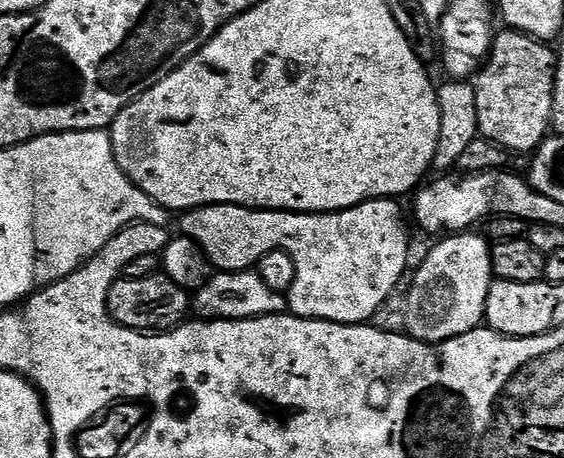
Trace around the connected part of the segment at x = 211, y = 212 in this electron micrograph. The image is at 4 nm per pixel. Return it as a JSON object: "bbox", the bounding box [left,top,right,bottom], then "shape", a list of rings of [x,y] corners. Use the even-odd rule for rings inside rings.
{"bbox":[181,198,410,326],"shape":[[[374,198],[370,202],[361,202],[359,206],[353,206],[347,210],[334,210],[331,214],[299,214],[289,210],[255,210],[248,206],[201,206],[195,210],[185,211],[181,215],[181,233],[187,238],[191,238],[198,247],[206,254],[206,259],[211,267],[222,272],[246,272],[257,267],[258,262],[269,250],[283,250],[296,264],[296,280],[292,284],[288,295],[288,310],[298,318],[318,318],[322,322],[339,322],[356,326],[366,324],[373,319],[374,314],[382,306],[391,301],[394,289],[407,277],[406,265],[410,262],[410,242],[406,239],[406,226],[402,223],[402,210],[399,203],[393,198]]]}

